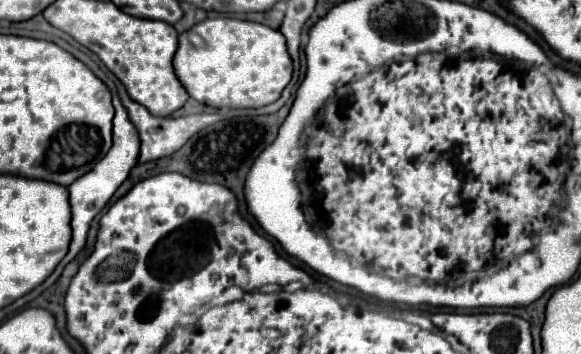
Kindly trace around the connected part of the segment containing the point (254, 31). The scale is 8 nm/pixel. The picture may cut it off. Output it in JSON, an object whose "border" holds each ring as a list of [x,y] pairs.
{"border":[[[211,18],[179,35],[173,68],[191,98],[213,108],[261,108],[275,102],[291,80],[293,64],[279,30],[265,24]]]}

